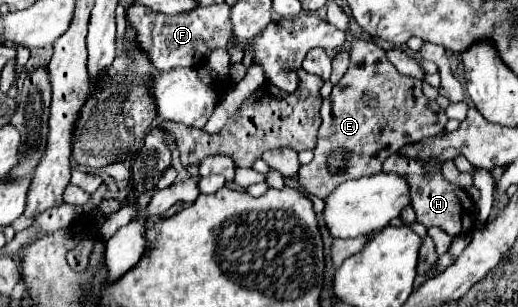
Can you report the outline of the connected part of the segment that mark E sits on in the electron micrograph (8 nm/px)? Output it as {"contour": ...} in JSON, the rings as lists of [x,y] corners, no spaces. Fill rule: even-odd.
{"contour":[[[356,39],[350,45],[350,67],[344,79],[332,89],[330,97],[324,99],[320,115],[322,125],[318,131],[318,145],[314,149],[314,159],[308,165],[302,165],[298,171],[298,181],[316,197],[326,199],[340,183],[348,179],[360,179],[370,177],[382,171],[382,161],[388,159],[388,155],[396,153],[404,143],[416,143],[420,139],[426,139],[428,135],[438,135],[446,127],[446,113],[444,109],[424,97],[422,93],[422,81],[406,77],[396,71],[396,67],[386,59],[386,51],[372,41]]]}

